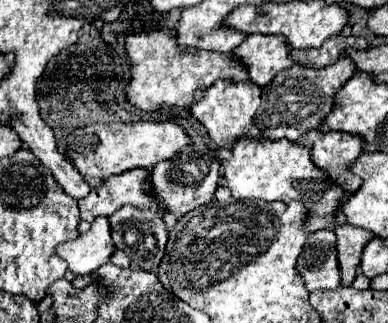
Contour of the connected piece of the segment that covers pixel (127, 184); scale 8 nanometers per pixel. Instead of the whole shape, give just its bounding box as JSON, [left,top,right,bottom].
[78,170,164,222]

